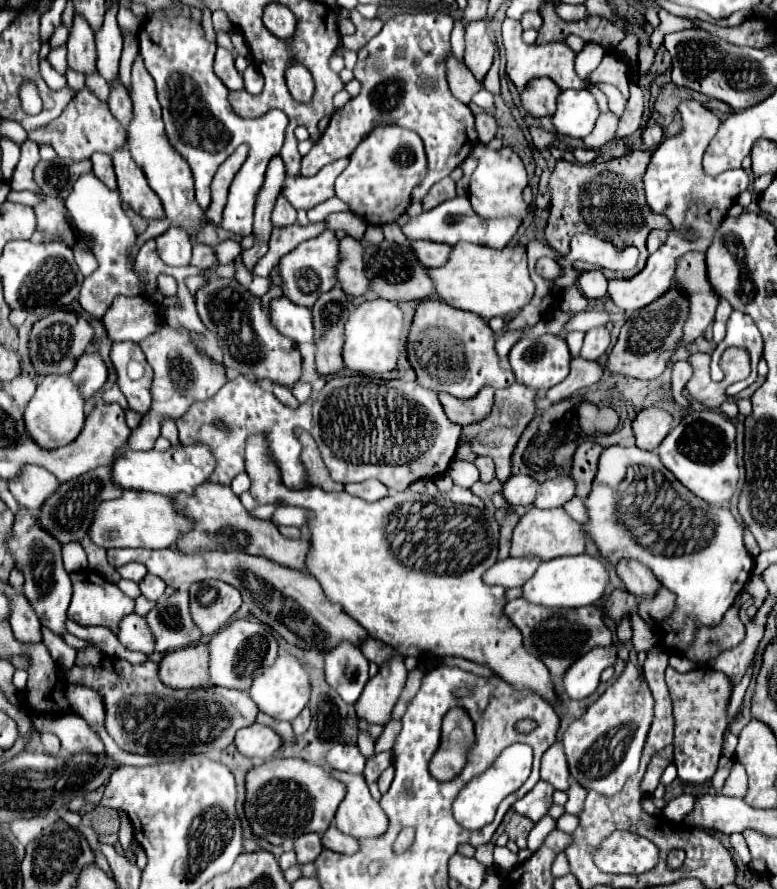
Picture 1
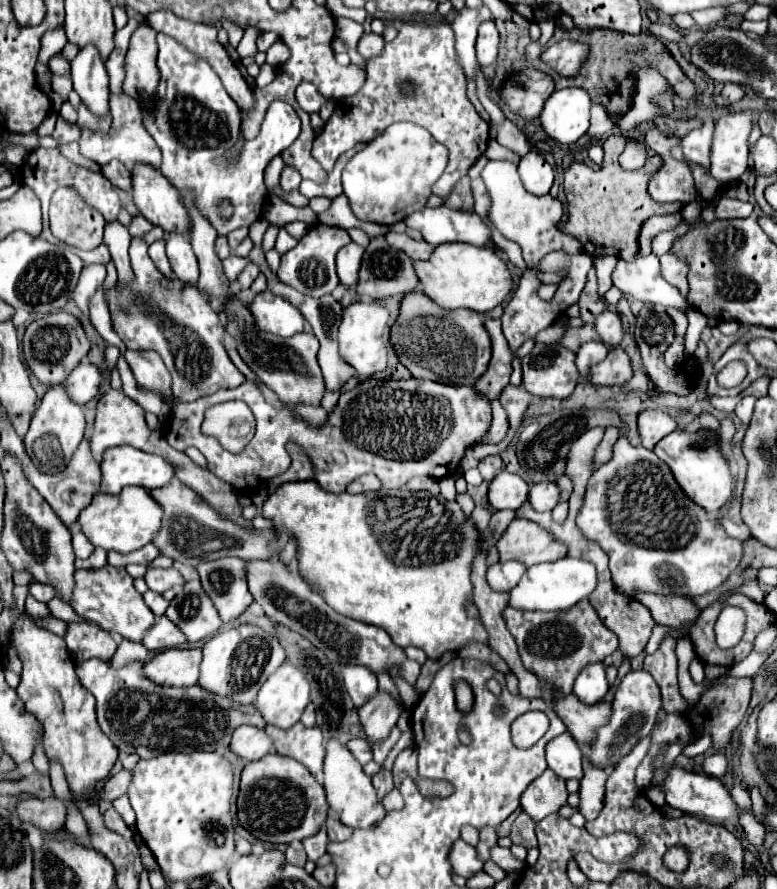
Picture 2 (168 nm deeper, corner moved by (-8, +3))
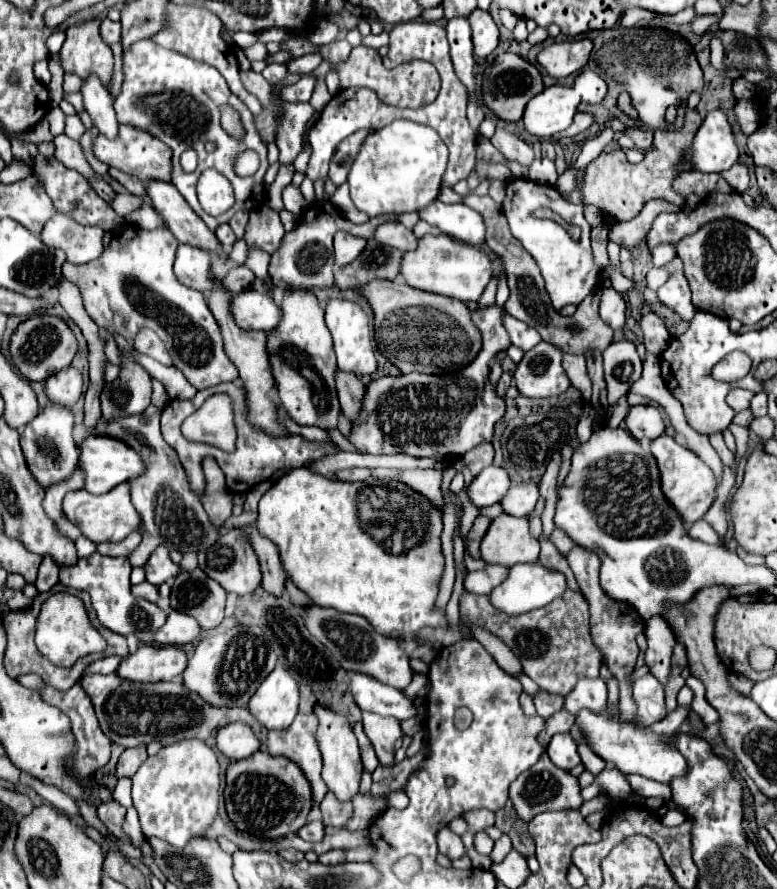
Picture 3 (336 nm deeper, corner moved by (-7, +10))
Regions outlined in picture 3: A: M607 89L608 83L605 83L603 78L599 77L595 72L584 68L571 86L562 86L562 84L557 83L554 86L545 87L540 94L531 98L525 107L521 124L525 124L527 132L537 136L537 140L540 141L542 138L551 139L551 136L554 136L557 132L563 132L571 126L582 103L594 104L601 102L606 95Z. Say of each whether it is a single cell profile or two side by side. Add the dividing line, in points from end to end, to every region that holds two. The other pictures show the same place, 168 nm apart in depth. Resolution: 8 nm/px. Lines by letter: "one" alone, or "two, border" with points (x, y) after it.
A: one

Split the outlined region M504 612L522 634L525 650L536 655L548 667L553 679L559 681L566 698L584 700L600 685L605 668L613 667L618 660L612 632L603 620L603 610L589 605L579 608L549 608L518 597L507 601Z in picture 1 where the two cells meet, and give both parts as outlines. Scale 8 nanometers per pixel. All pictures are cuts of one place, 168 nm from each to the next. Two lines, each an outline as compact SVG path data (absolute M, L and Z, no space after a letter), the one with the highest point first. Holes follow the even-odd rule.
M518 597L507 601L504 612L522 634L525 650L536 655L548 667L553 679L560 681L566 669L592 648L611 646L615 642L612 632L603 620L603 610L589 605L579 608L549 608Z
M614 642L611 646L592 648L572 662L559 681L566 698L581 701L591 696L601 683L602 671L613 667L618 660L617 647L618 644Z

